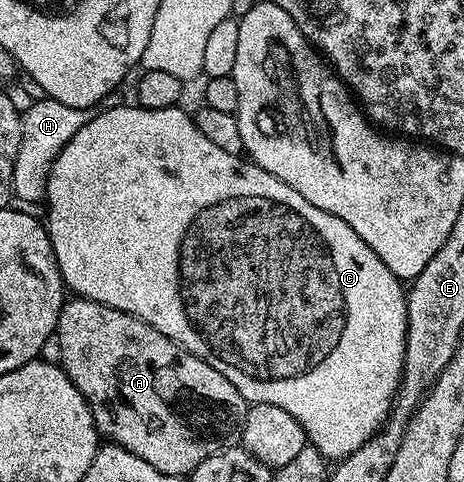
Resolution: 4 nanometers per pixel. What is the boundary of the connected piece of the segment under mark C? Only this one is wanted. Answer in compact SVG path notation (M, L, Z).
M140 106L107 108L98 111L93 120L87 122L63 146L62 152L50 167L43 199L45 204L49 203L47 227L55 254L55 262L61 271L61 280L74 297L94 300L103 306L111 306L115 310L130 312L133 316L138 316L143 322L150 324L155 330L159 330L159 334L174 340L181 348L195 354L200 360L206 360L212 368L219 370L219 374L223 374L223 378L227 378L227 382L231 382L231 386L235 386L239 390L239 394L250 405L270 404L271 406L279 406L279 410L287 410L287 414L291 414L291 418L295 418L299 422L299 426L303 426L306 441L312 447L321 451L322 456L330 461L339 461L344 456L349 456L355 450L359 450L359 446L363 446L363 442L371 439L381 429L381 425L389 419L389 413L393 411L393 396L397 393L397 387L401 381L401 367L403 366L405 339L407 338L407 302L405 301L407 292L403 287L403 282L398 276L391 274L391 270L387 270L383 258L379 258L379 254L375 254L375 250L371 250L371 246L367 246L367 242L363 242L363 238L359 238L359 234L355 234L355 230L351 230L351 226L347 226L347 222L343 222L343 218L335 218L335 214L327 214L327 210L319 210L319 206L311 206L311 202L307 202L307 198L303 198L303 194L291 190L291 186L287 186L287 182L279 182L279 178L275 178L275 174L267 174L267 170L263 170L258 164L235 154L227 154L227 150L215 146L215 142L211 142L211 138L207 138L207 134L203 134L203 130L199 130L199 126L195 126L192 115L188 111L185 113L183 109L184 107L181 106L164 108L163 110L151 110Z

